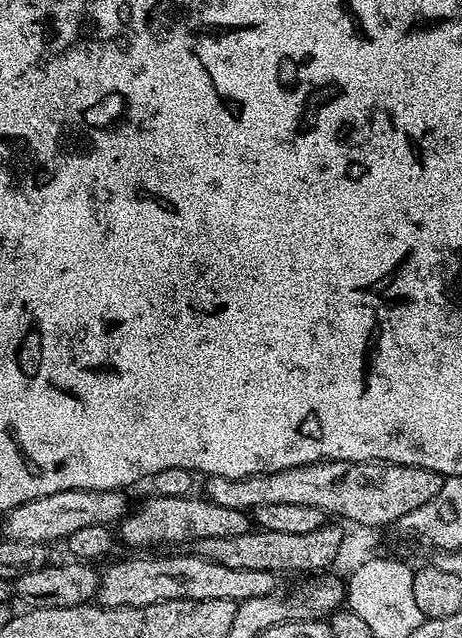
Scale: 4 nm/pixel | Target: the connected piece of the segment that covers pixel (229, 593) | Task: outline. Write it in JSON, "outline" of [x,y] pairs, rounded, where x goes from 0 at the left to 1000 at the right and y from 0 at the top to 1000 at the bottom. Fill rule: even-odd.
{"outline":[[[284,870],[292,873],[275,873],[268,879],[242,878],[229,893],[221,893],[214,908],[214,934],[210,937],[212,947],[225,948],[232,955],[245,951],[314,951],[316,948],[329,948],[331,945],[357,945],[359,942],[372,942],[374,939],[496,939],[504,944],[537,942],[539,939],[556,939],[558,936],[584,936],[597,928],[595,911],[600,911],[597,900],[582,895],[522,895],[513,889],[478,889],[478,882],[461,882],[452,876],[429,870],[411,870],[413,873],[301,873],[310,870]]]}

